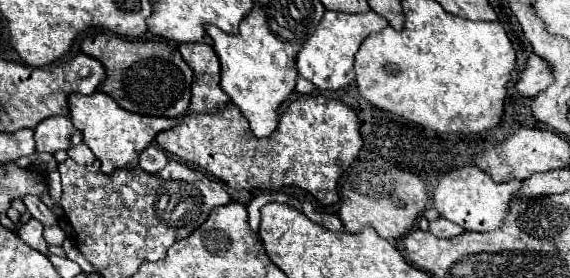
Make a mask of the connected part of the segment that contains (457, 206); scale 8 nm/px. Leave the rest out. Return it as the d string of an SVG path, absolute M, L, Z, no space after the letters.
M462 166L456 168L448 174L444 174L434 188L434 208L440 212L442 218L456 222L464 230L474 230L474 232L492 232L502 224L502 218L506 216L508 204L512 194L518 190L520 182L494 182L486 172L478 170L476 166Z

